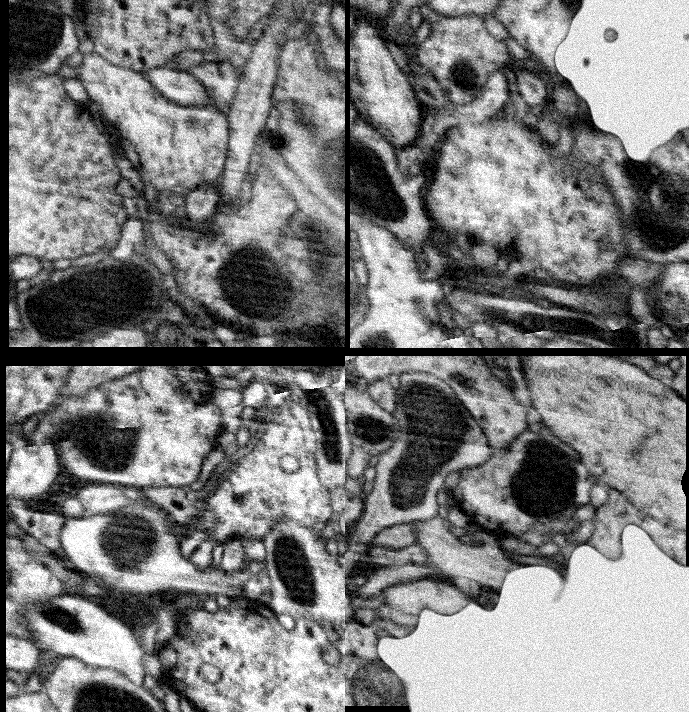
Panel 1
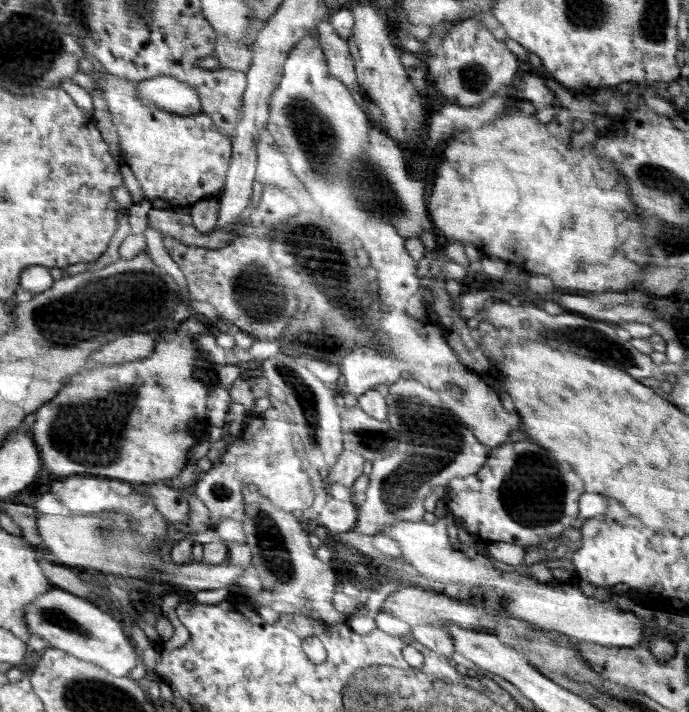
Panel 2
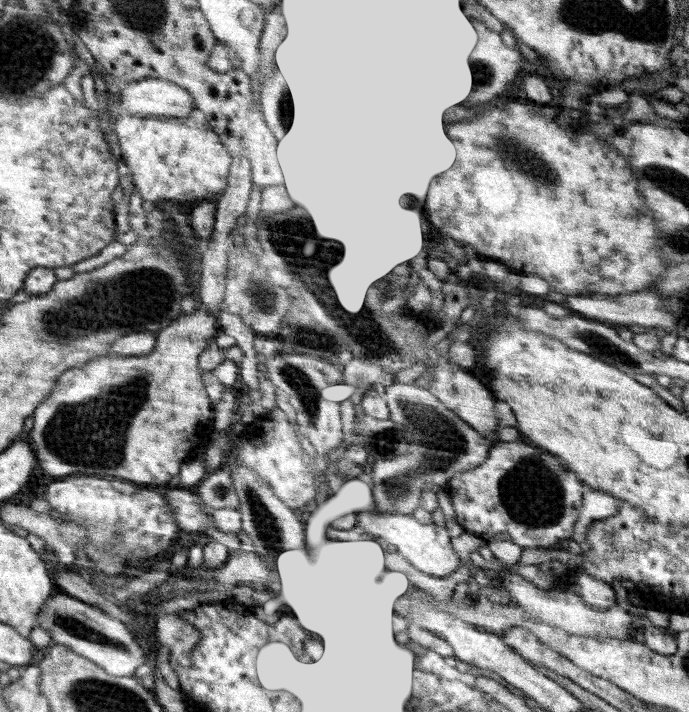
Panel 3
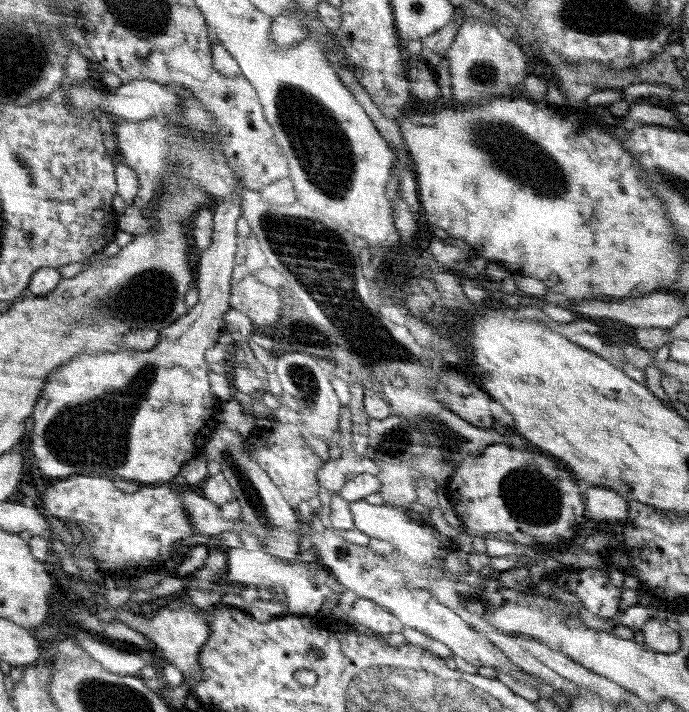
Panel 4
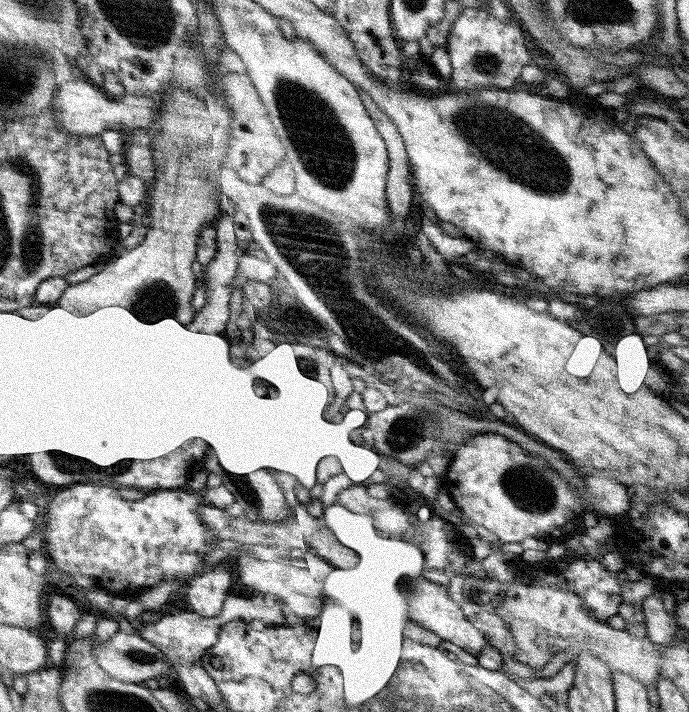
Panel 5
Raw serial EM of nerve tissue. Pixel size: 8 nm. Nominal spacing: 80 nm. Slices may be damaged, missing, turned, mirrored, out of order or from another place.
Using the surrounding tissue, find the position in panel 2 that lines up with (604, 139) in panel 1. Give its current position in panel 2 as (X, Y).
(611, 145)

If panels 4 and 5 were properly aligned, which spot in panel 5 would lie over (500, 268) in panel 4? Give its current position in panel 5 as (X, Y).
(498, 260)

